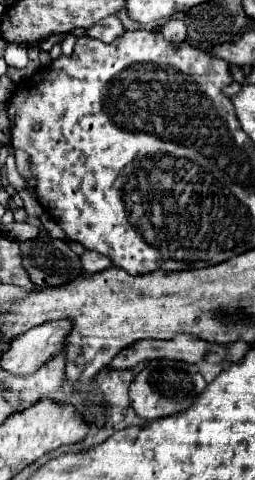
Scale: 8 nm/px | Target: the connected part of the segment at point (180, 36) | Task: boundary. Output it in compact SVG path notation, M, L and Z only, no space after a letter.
M169 19L163 27L161 27L161 33L165 39L173 41L173 43L179 43L187 37L187 27L183 21L177 21L177 19Z

